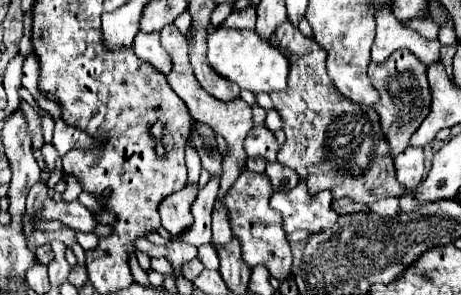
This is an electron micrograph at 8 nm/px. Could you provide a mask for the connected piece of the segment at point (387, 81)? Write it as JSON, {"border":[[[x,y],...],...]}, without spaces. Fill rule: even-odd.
{"border":[[[408,49],[394,51],[384,63],[370,63],[368,69],[372,85],[380,91],[380,101],[376,103],[376,113],[380,115],[380,127],[386,135],[386,141],[390,145],[392,159],[398,157],[410,143],[412,133],[416,131],[416,125],[424,121],[430,109],[430,87],[426,79],[426,67],[422,61]]]}

